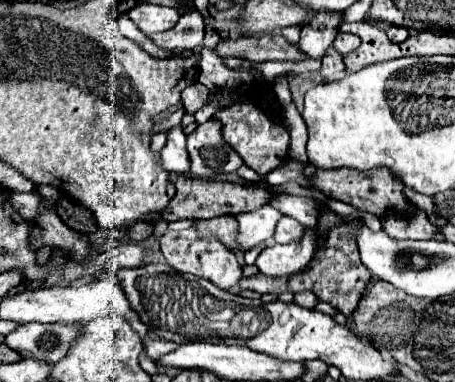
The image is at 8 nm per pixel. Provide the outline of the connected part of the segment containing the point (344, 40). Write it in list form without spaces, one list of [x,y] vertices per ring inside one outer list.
[[[339,32],[339,34],[337,34],[337,38],[335,38],[335,42],[333,42],[333,48],[335,48],[339,54],[347,54],[347,52],[353,52],[359,44],[361,44],[359,36]]]

